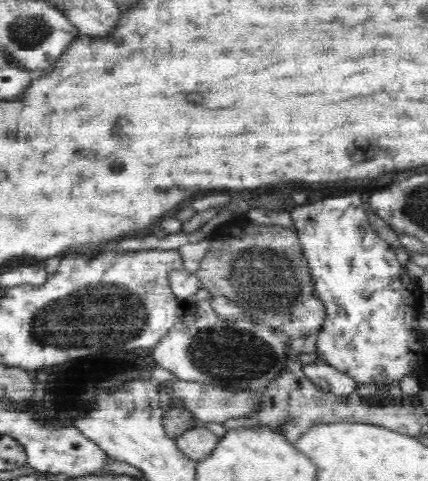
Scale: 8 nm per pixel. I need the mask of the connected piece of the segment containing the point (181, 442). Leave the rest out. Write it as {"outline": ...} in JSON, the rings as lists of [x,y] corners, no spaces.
{"outline":[[[196,426],[187,430],[175,442],[182,455],[197,463],[214,453],[219,440],[218,436],[215,436],[206,427]]]}

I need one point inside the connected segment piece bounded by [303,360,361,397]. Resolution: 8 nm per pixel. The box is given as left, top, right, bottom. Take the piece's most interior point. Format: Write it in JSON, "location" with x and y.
{"location":[328,378]}

